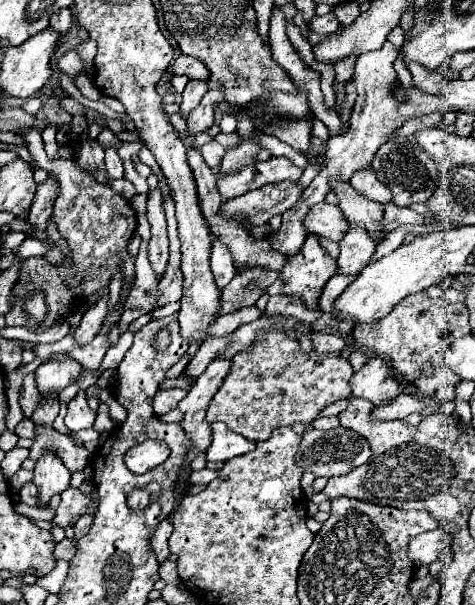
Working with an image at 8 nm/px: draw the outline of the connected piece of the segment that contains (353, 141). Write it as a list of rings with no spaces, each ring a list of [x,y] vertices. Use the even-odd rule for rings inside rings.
[[[387,40],[381,46],[381,50],[367,52],[367,54],[361,54],[357,58],[357,62],[355,62],[355,84],[357,84],[357,94],[359,96],[357,96],[355,106],[353,106],[353,112],[351,112],[349,130],[345,134],[339,134],[339,136],[333,136],[333,138],[327,140],[327,154],[325,154],[327,156],[327,166],[303,190],[297,206],[289,208],[283,214],[283,224],[281,224],[279,232],[271,238],[273,250],[281,252],[283,256],[297,254],[297,250],[305,242],[307,234],[305,234],[305,228],[303,228],[301,222],[303,222],[305,214],[309,212],[309,208],[313,204],[323,202],[325,194],[329,192],[329,180],[333,176],[339,176],[341,180],[349,182],[349,178],[353,176],[353,172],[357,172],[359,168],[369,168],[369,164],[371,164],[375,152],[379,150],[379,146],[405,120],[415,118],[415,116],[423,116],[423,114],[431,114],[431,112],[445,110],[445,104],[443,104],[443,98],[441,96],[433,96],[433,94],[421,92],[419,88],[413,88],[413,90],[399,88],[399,80],[397,80],[397,74],[393,70],[393,62],[395,62],[397,54],[399,54],[399,50]],[[397,90],[401,90],[405,94],[405,102],[397,100]]]

